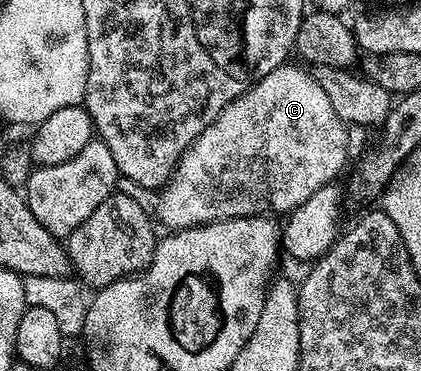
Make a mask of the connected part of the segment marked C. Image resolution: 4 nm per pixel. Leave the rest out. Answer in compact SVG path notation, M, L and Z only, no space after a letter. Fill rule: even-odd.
M287 62L281 64L276 70L272 70L272 74L260 78L244 95L237 96L214 119L212 126L208 126L195 138L192 146L186 148L186 151L178 159L178 165L174 167L173 176L162 185L160 191L157 193L157 196L159 195L158 216L167 224L167 229L195 228L197 224L210 224L213 220L231 220L232 218L240 218L241 216L262 218L267 215L265 212L283 212L283 214L289 214L304 202L308 202L308 198L312 194L316 194L316 190L320 190L326 184L335 183L339 179L337 176L340 175L339 177L341 177L343 175L344 169L347 167L346 147L350 144L349 138L346 137L348 126L338 117L336 110L332 110L332 102L328 102L328 94L324 94L324 90L320 87L320 82L316 82L316 78L305 67L302 68L297 68L294 62Z

